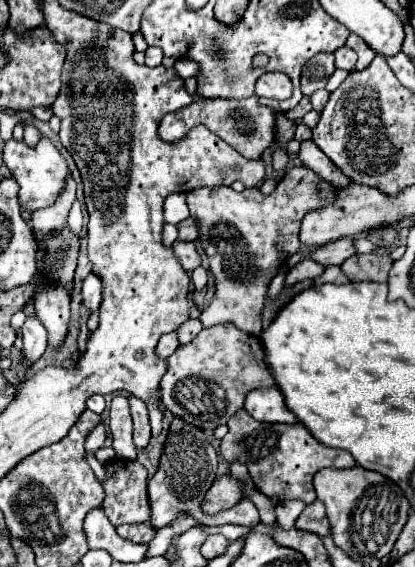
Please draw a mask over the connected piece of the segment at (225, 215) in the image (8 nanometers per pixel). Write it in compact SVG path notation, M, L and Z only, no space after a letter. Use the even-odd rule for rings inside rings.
M293 167L293 169L287 169L287 175L277 183L271 195L263 195L257 187L245 189L241 193L235 193L231 187L201 187L201 189L189 191L185 197L187 197L191 217L201 221L199 241L209 257L211 273L215 275L215 285L217 285L215 297L211 305L201 311L199 321L203 323L203 327L213 327L217 323L233 323L245 333L261 335L263 331L261 313L265 305L267 287L271 279L277 275L279 267L287 263L287 257L297 253L297 233L299 233L301 219L305 217L305 213L333 203L335 189L327 181L321 181L311 169Z

